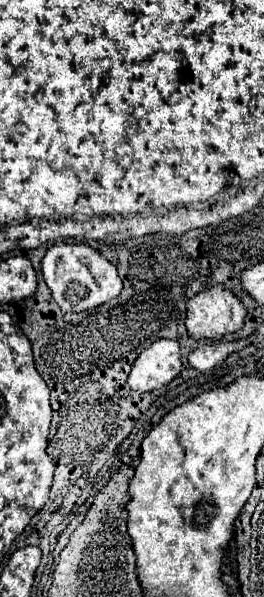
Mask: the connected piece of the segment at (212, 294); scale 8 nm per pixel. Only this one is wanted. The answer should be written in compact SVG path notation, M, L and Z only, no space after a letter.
M214 286L188 300L186 330L196 340L218 340L224 334L238 332L244 324L244 316L244 302L230 288Z

